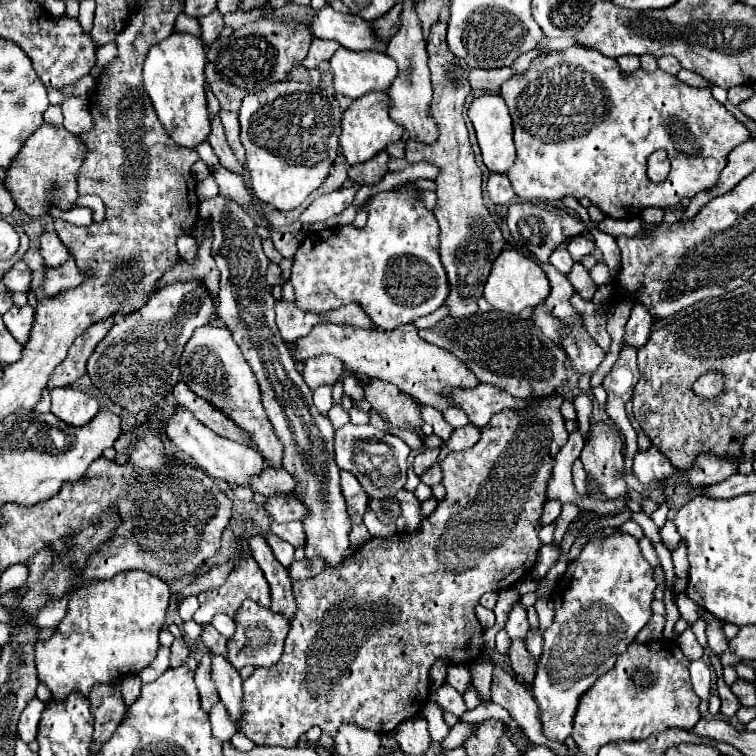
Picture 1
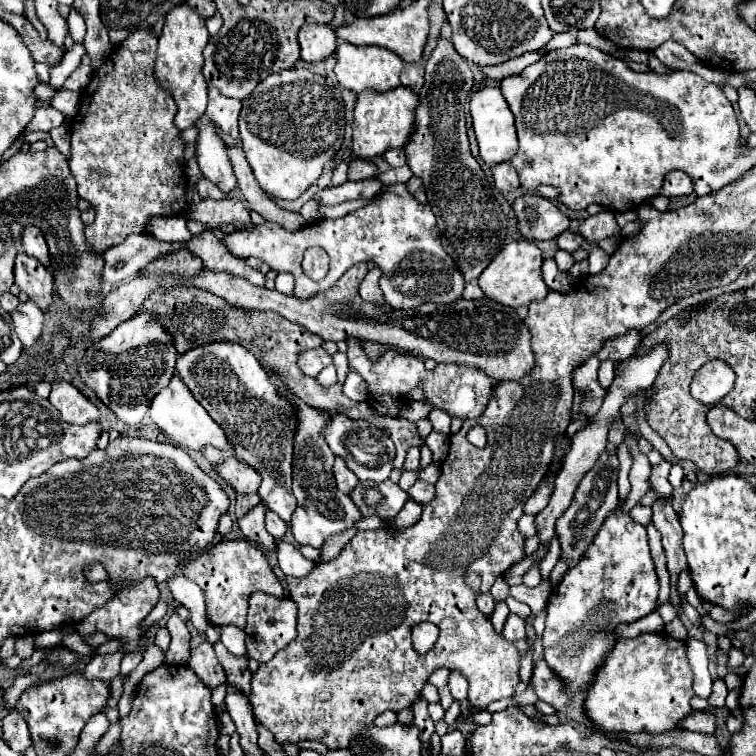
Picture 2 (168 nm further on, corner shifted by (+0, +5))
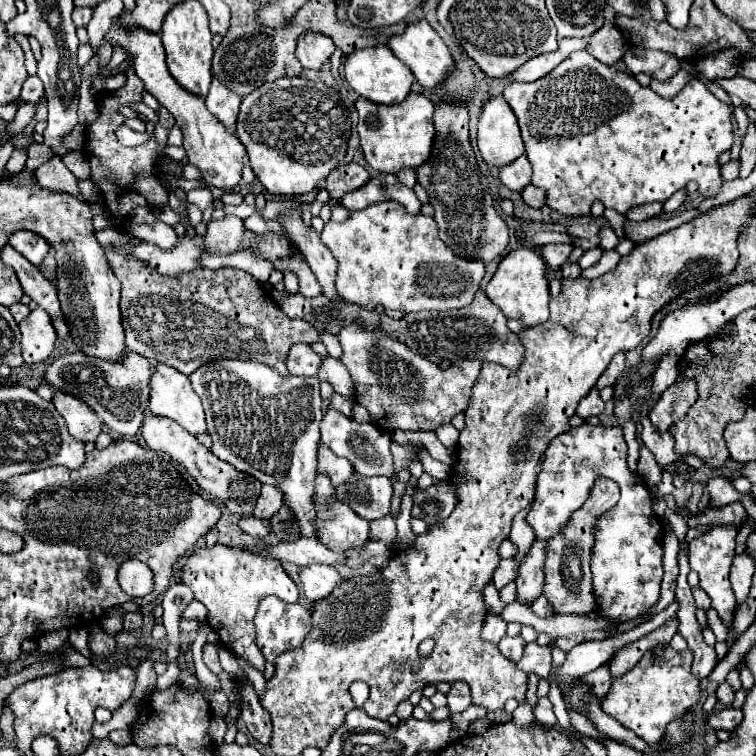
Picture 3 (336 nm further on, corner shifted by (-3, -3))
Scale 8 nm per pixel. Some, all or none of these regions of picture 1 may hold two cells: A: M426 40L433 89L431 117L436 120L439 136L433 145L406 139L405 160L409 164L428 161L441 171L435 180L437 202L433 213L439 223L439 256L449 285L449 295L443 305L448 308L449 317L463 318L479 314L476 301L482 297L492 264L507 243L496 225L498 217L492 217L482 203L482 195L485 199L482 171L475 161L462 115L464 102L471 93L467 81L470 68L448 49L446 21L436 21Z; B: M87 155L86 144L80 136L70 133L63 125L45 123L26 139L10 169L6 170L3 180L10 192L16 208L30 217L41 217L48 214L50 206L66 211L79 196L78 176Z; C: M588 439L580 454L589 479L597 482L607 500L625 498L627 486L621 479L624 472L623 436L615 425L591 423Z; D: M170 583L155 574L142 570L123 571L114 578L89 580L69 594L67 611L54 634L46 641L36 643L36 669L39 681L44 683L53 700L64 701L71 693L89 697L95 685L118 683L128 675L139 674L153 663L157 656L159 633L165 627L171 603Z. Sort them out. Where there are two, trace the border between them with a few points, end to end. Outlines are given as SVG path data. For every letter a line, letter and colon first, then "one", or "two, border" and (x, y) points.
A: one
B: one
C: one
D: one

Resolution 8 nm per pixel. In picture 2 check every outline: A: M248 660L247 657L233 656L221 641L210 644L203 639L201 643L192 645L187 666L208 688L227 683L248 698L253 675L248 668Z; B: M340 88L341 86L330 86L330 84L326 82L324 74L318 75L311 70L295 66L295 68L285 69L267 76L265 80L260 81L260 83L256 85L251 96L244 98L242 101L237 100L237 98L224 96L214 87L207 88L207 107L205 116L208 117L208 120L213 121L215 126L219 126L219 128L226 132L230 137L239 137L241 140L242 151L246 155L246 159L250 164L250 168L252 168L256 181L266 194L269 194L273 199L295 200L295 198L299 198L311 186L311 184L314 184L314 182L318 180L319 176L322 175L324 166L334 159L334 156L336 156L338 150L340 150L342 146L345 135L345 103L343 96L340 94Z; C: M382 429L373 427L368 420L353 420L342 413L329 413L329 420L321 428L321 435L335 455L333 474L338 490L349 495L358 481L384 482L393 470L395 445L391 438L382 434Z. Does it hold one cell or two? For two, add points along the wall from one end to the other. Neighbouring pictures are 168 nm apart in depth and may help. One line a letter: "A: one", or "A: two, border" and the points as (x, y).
A: two, border (213, 644), (213, 652), (223, 668), (227, 682)
B: two, border (241, 101), (238, 114), (239, 136)
C: two, border (335, 456), (338, 455), (359, 480)

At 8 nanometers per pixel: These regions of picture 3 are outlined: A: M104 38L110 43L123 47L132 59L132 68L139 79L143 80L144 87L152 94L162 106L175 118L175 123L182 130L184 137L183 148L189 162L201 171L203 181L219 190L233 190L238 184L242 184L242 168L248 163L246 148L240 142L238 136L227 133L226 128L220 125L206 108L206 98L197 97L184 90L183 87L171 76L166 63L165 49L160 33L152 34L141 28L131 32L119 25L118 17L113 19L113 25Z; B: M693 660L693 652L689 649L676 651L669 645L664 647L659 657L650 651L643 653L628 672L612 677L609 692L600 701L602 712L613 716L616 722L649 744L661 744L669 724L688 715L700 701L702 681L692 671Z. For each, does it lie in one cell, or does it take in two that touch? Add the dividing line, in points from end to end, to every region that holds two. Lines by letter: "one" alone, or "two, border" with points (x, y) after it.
A: one
B: one

